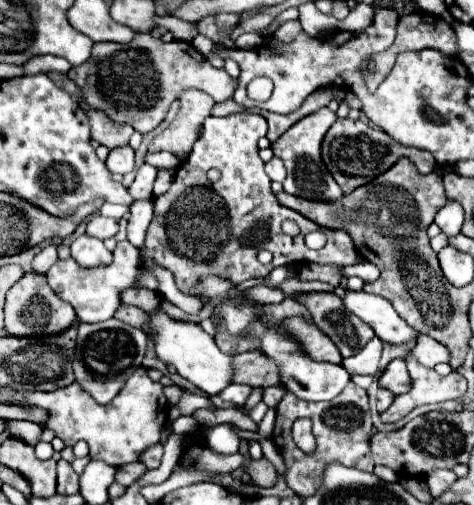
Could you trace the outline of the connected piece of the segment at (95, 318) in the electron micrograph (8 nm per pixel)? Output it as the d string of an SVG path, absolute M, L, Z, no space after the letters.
M123 240L113 250L113 262L109 266L103 266L101 270L79 268L69 258L69 260L57 260L47 270L45 276L47 276L53 292L59 298L67 300L75 308L77 318L81 322L101 322L101 320L107 320L107 318L113 316L113 312L117 310L117 306L121 302L119 292L133 286L133 280L137 278L137 272L139 272L139 250L129 240Z

